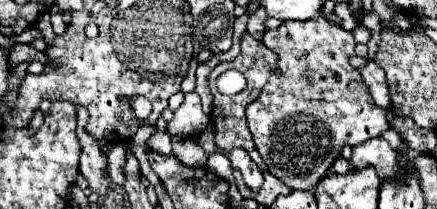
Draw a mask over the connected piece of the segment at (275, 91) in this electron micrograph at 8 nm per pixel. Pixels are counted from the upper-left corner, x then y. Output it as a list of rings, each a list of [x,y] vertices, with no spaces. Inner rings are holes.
[[[323,16],[305,22],[281,22],[279,28],[265,32],[263,42],[279,56],[279,72],[269,78],[259,98],[247,106],[247,126],[269,172],[281,178],[291,190],[309,190],[329,172],[343,144],[355,146],[389,130],[387,110],[377,108],[373,100],[361,92],[361,84],[357,84],[357,70],[349,64],[349,56],[355,48],[351,32],[327,24]],[[305,74],[309,80],[303,80]]]

